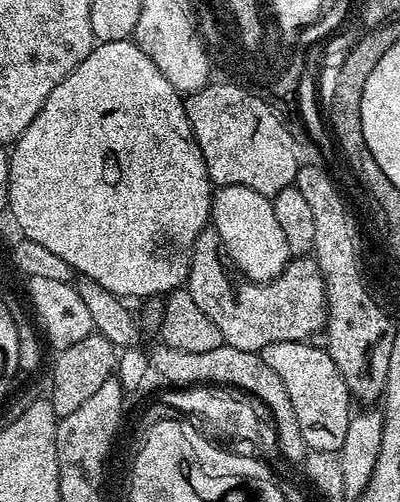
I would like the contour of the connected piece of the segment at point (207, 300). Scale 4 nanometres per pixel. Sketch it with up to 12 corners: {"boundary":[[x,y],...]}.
{"boundary":[[217,229],[191,250],[185,290],[224,344],[261,353],[327,321],[314,258],[275,279],[239,274]]}

